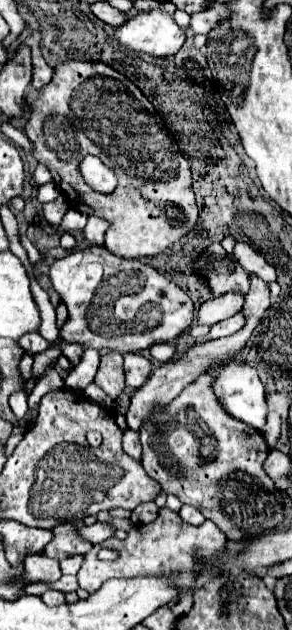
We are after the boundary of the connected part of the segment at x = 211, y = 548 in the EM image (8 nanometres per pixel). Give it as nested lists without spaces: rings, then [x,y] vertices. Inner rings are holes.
[[[170,508],[160,510],[158,518],[150,524],[136,524],[126,540],[106,540],[100,544],[94,544],[90,552],[84,554],[84,562],[76,574],[80,588],[88,590],[90,594],[96,592],[106,580],[110,578],[134,578],[134,576],[172,576],[182,590],[188,590],[194,584],[194,560],[192,554],[198,550],[202,558],[218,556],[226,546],[226,536],[220,532],[220,528],[206,520],[200,526],[192,526],[180,518],[180,514],[172,512]],[[100,548],[112,548],[118,550],[120,558],[114,562],[98,560]]]

